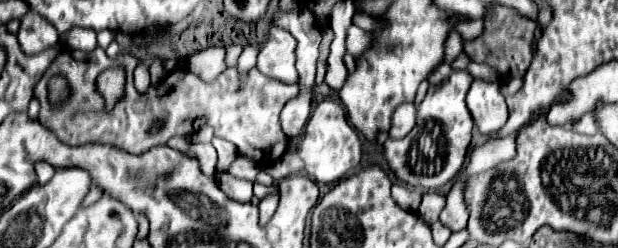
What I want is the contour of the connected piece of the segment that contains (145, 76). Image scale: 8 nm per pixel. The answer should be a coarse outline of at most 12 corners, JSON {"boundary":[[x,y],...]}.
{"boundary":[[142,60],[134,72],[138,92],[150,86],[148,62]]}

